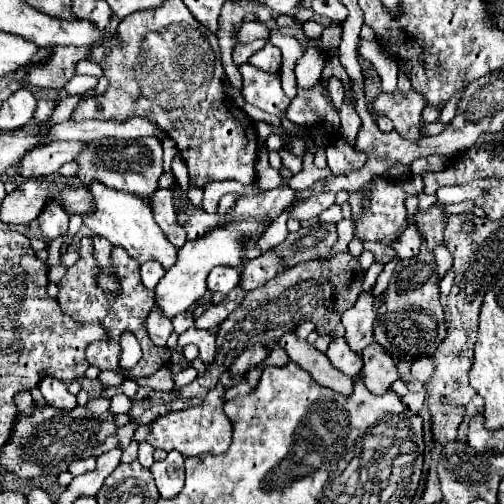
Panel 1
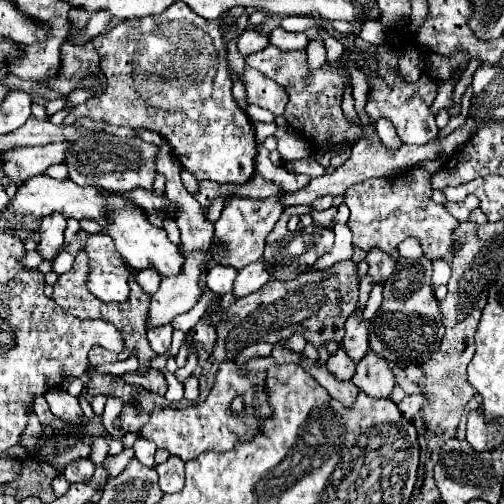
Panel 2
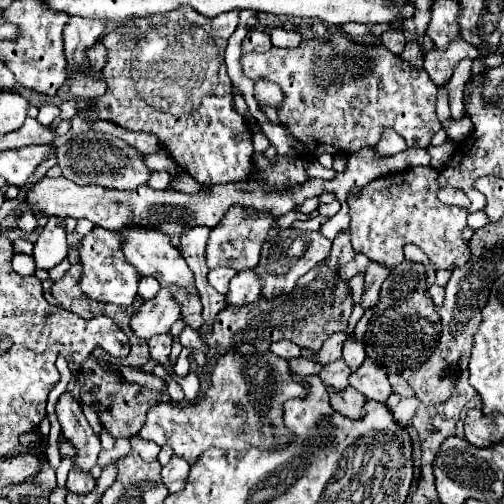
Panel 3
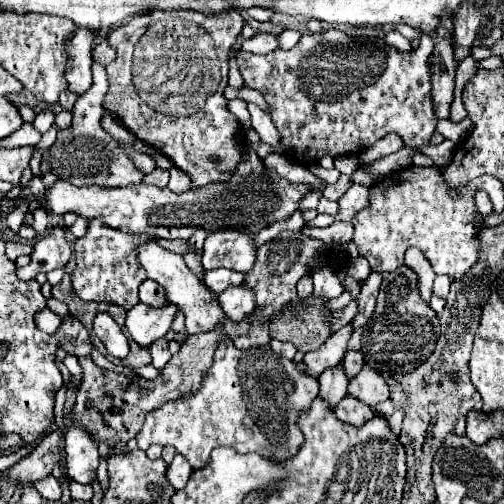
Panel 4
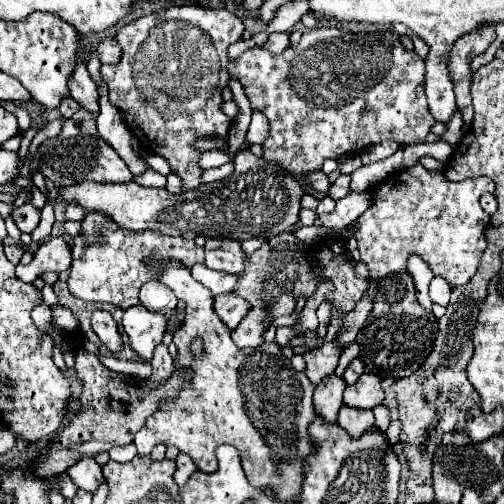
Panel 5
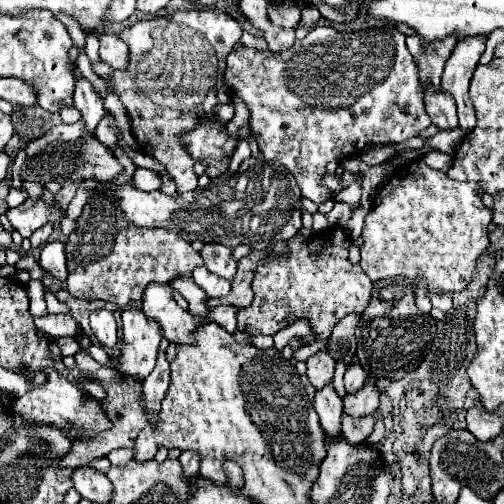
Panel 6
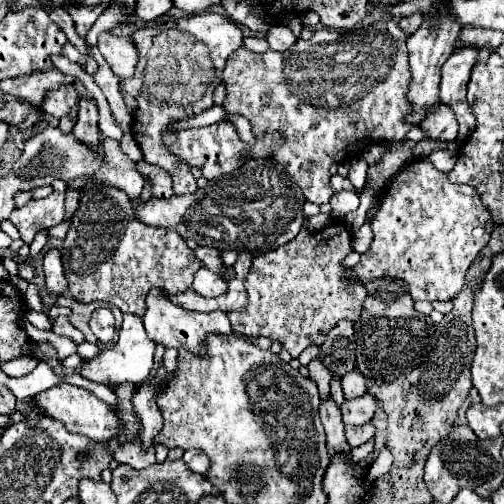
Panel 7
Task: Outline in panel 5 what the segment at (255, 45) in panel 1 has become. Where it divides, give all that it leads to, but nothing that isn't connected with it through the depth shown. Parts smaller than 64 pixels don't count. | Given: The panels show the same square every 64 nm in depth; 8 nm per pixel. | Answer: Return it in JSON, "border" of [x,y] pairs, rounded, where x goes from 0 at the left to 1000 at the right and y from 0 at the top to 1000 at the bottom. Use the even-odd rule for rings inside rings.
{"border":[[[544,63],[544,67],[536,67],[520,95],[532,99],[532,103],[560,103],[560,99],[567,99],[571,95],[571,63],[563,63],[563,67],[548,67]]]}

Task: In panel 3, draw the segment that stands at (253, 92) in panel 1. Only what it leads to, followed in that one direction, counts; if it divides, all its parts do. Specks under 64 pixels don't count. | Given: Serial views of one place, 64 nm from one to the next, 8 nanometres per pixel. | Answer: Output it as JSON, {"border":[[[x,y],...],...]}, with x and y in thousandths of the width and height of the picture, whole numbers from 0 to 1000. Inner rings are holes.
{"border":[[[504,159],[504,194],[512,206],[552,218],[560,206],[560,179],[536,159]]]}

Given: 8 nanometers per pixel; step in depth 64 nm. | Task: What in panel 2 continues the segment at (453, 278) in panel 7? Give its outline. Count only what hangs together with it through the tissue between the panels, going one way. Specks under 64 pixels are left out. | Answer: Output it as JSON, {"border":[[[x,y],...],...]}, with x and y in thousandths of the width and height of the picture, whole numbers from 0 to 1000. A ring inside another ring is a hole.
{"border":[[[829,329],[813,333],[790,353],[746,353],[690,373],[690,381],[683,385],[683,401],[694,413],[690,448],[702,464],[698,480],[722,496],[750,488],[754,496],[770,500],[782,516],[790,516],[786,488],[802,472],[821,468],[833,476],[837,496],[853,516],[889,508],[897,484],[893,468],[909,437],[893,429],[877,405],[853,401],[853,385],[853,345]]]}

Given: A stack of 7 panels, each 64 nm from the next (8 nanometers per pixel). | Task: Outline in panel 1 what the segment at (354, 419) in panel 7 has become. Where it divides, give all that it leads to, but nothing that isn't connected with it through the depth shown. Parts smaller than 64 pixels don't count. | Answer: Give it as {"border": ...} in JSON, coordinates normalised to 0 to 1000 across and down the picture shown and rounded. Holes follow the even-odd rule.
{"border":[[[738,679],[730,690],[722,690],[718,714],[722,726],[714,742],[722,746],[722,758],[734,778],[742,782],[766,778],[790,750],[786,718],[778,714],[778,706],[770,706],[770,698],[762,698],[762,690],[754,690],[754,683]]]}

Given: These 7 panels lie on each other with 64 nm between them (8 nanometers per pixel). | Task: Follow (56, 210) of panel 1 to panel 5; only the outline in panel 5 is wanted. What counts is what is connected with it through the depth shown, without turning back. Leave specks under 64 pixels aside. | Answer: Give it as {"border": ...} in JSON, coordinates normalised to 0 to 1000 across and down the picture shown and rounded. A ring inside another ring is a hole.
{"border":[[[99,468],[95,480],[83,480],[67,500],[67,512],[48,532],[32,532],[32,548],[48,560],[67,560],[83,540],[127,540],[139,532],[139,488],[123,468]]]}

